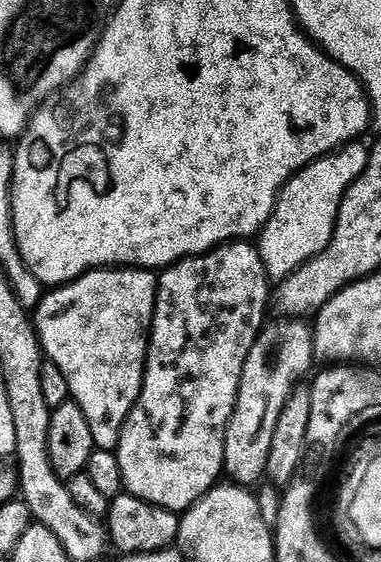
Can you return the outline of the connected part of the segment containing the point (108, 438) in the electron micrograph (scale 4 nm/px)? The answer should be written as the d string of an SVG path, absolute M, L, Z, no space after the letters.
M96 268L93 272L84 273L79 280L74 280L71 284L63 284L47 292L50 293L39 302L38 309L33 309L32 312L32 319L38 333L38 341L42 343L45 359L49 363L51 360L58 367L59 374L66 379L66 384L70 387L69 399L78 404L80 410L83 411L84 418L87 419L88 427L92 432L95 449L103 452L114 452L117 449L124 422L140 398L140 390L146 373L146 355L150 349L150 326L154 323L154 311L156 310L158 276L149 268Z

